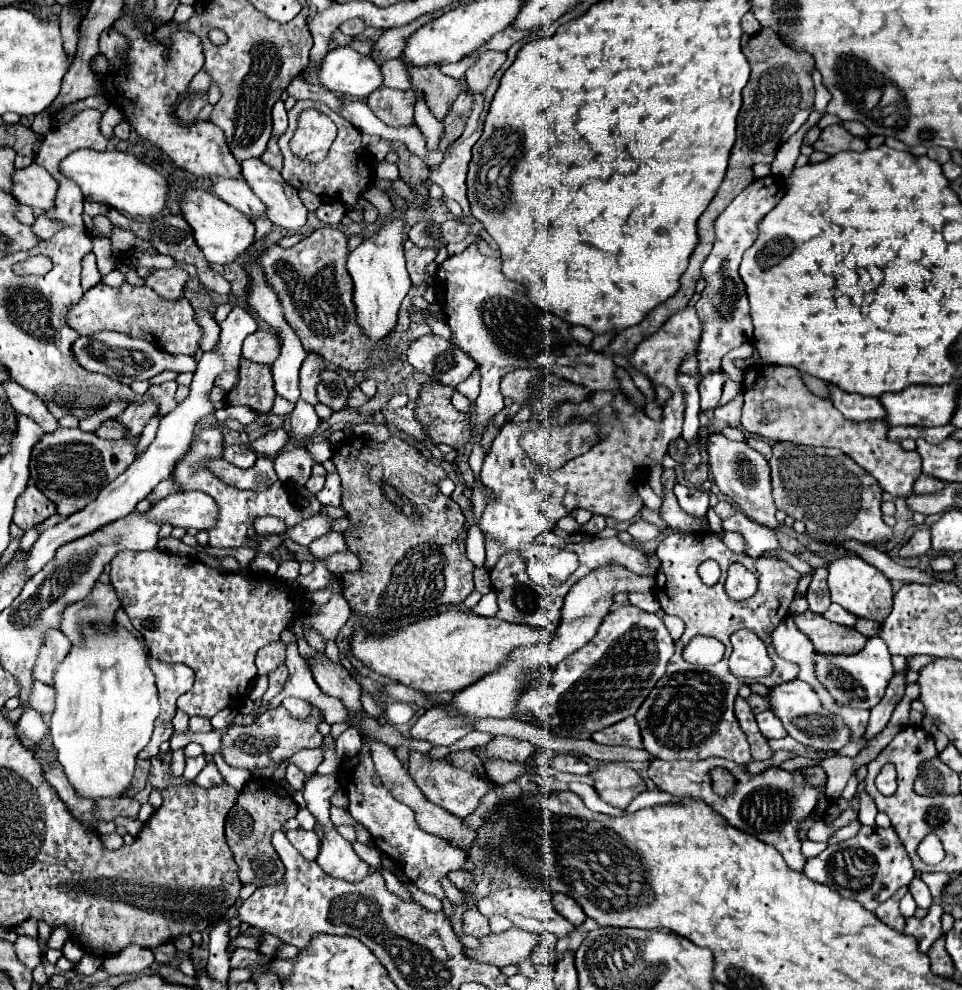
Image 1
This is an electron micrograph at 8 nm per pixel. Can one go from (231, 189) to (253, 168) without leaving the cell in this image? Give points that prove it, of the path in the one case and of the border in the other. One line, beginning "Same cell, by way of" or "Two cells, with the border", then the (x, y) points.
Two cells, with the border (243, 179), (245, 179), (245, 182), (249, 184), (251, 190), (253, 190), (253, 192), (263, 201), (263, 204), (266, 204), (266, 217)

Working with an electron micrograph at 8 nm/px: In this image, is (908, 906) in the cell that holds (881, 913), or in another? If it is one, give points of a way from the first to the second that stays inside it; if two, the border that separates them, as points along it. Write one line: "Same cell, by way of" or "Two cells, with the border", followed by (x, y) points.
Two cells, with the border (906, 919), (904, 918), (904, 916), (900, 914), (899, 904), (900, 900), (905, 896), (905, 894), (908, 891)

